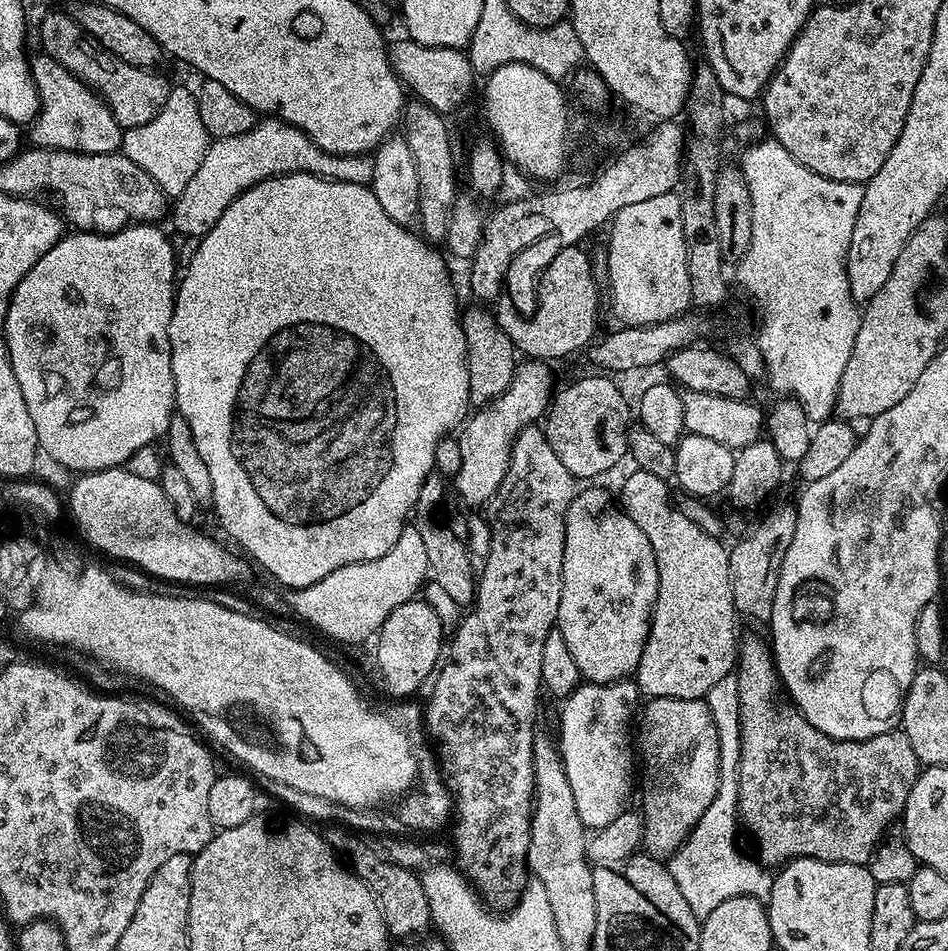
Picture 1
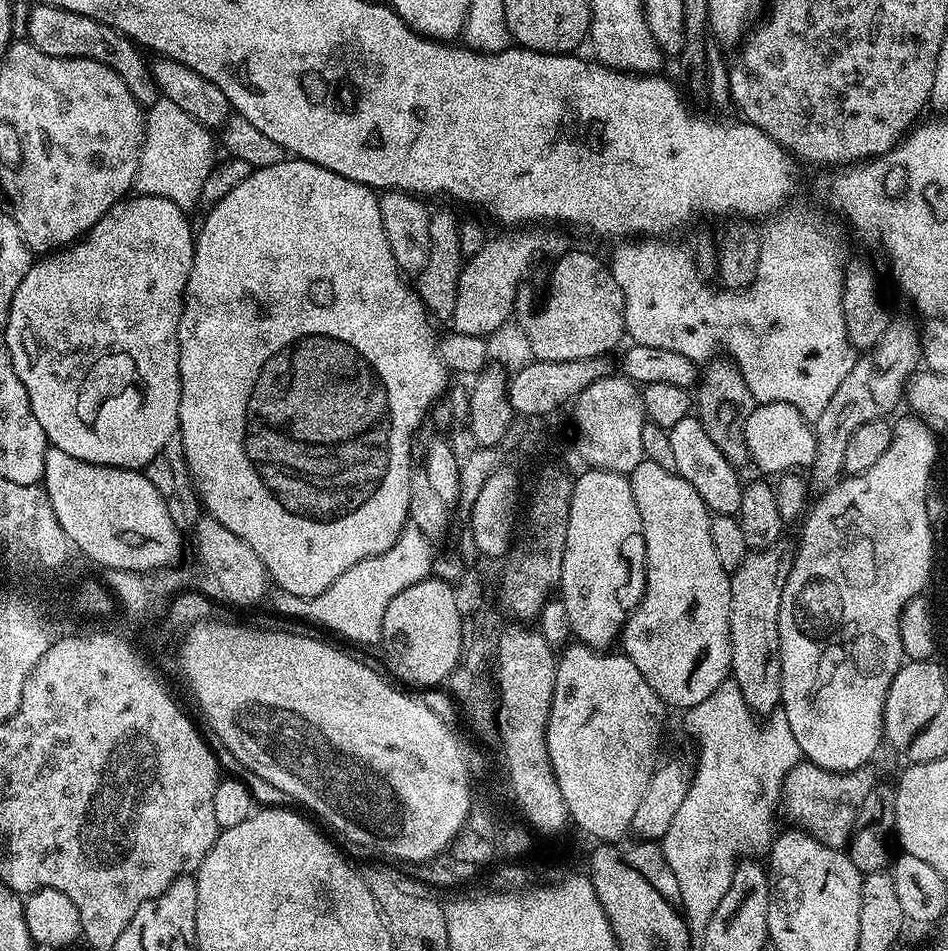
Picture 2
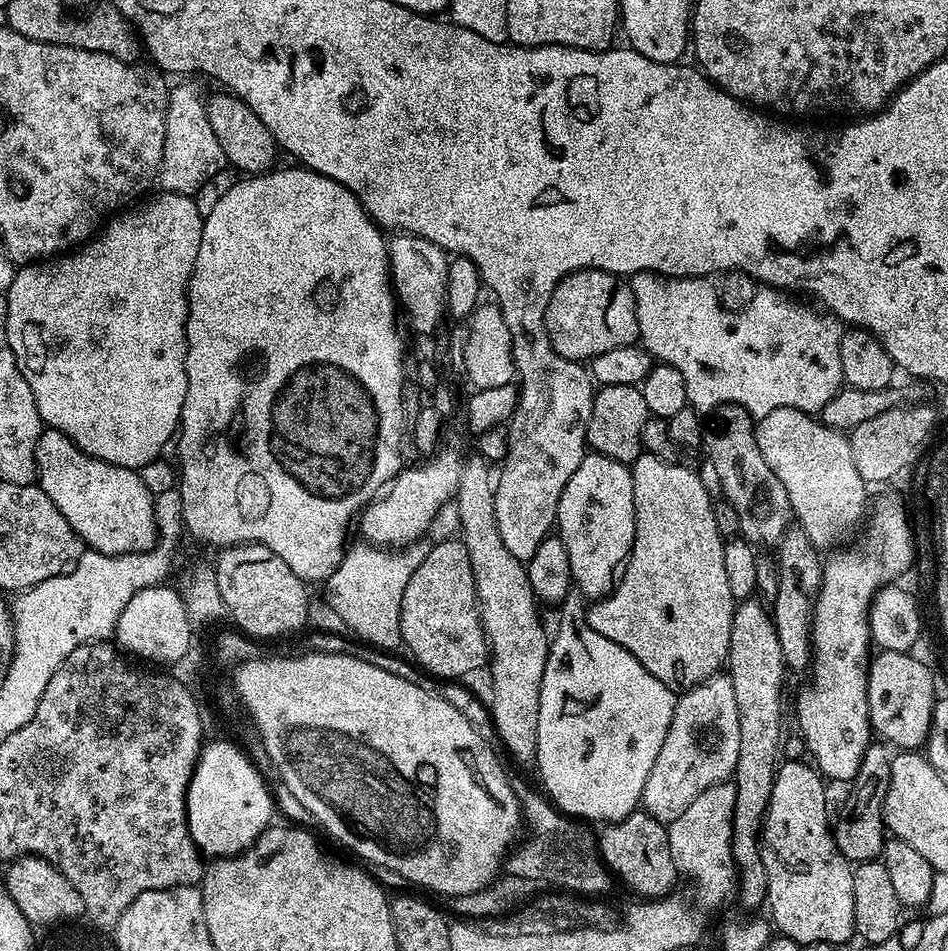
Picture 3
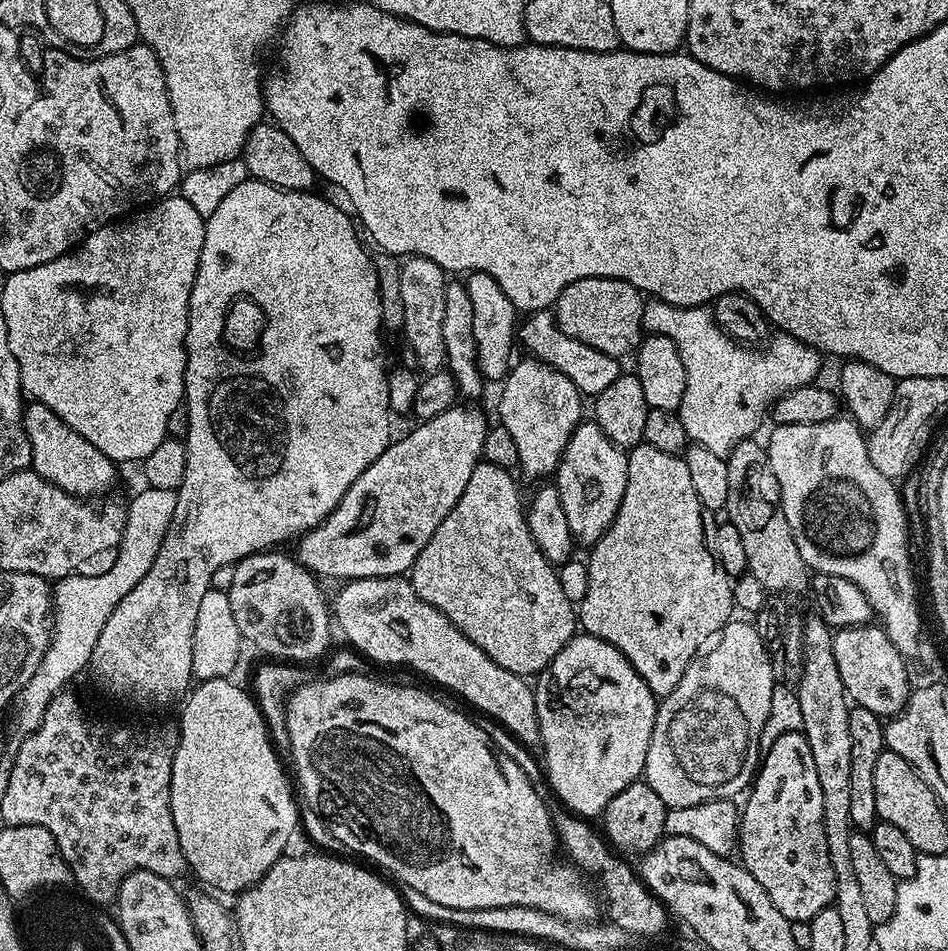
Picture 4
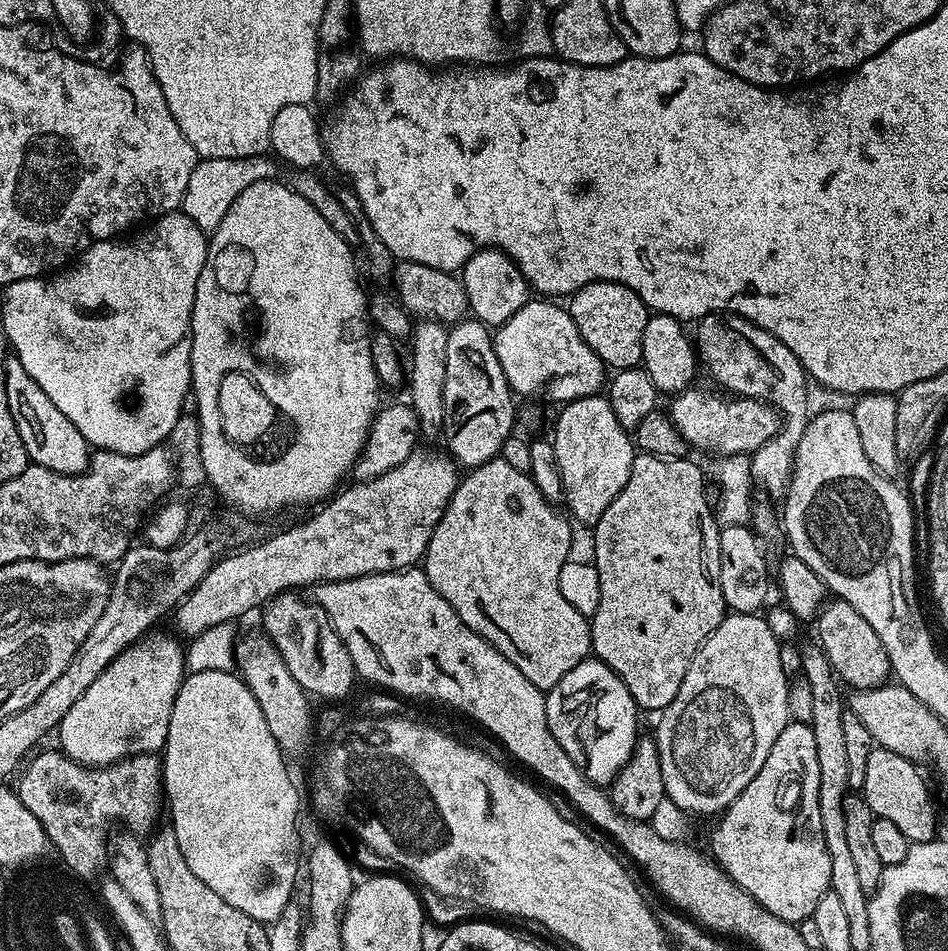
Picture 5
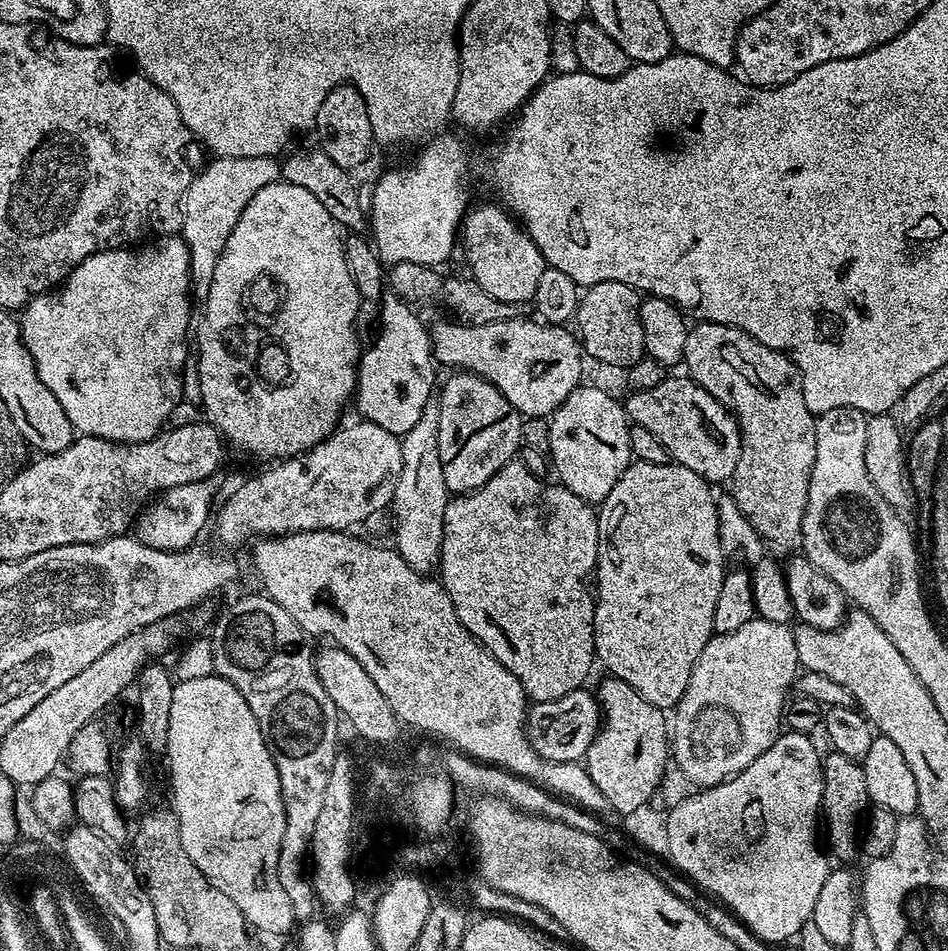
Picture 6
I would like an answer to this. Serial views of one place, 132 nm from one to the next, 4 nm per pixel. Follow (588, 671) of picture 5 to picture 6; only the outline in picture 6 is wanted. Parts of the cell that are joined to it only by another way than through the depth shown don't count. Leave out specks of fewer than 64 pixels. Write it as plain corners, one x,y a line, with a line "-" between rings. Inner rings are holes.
577,690
557,700
533,703
529,707
526,725
528,740
542,758
554,762
580,762
587,754
590,742
594,742
601,719
602,713
595,695
588,690

